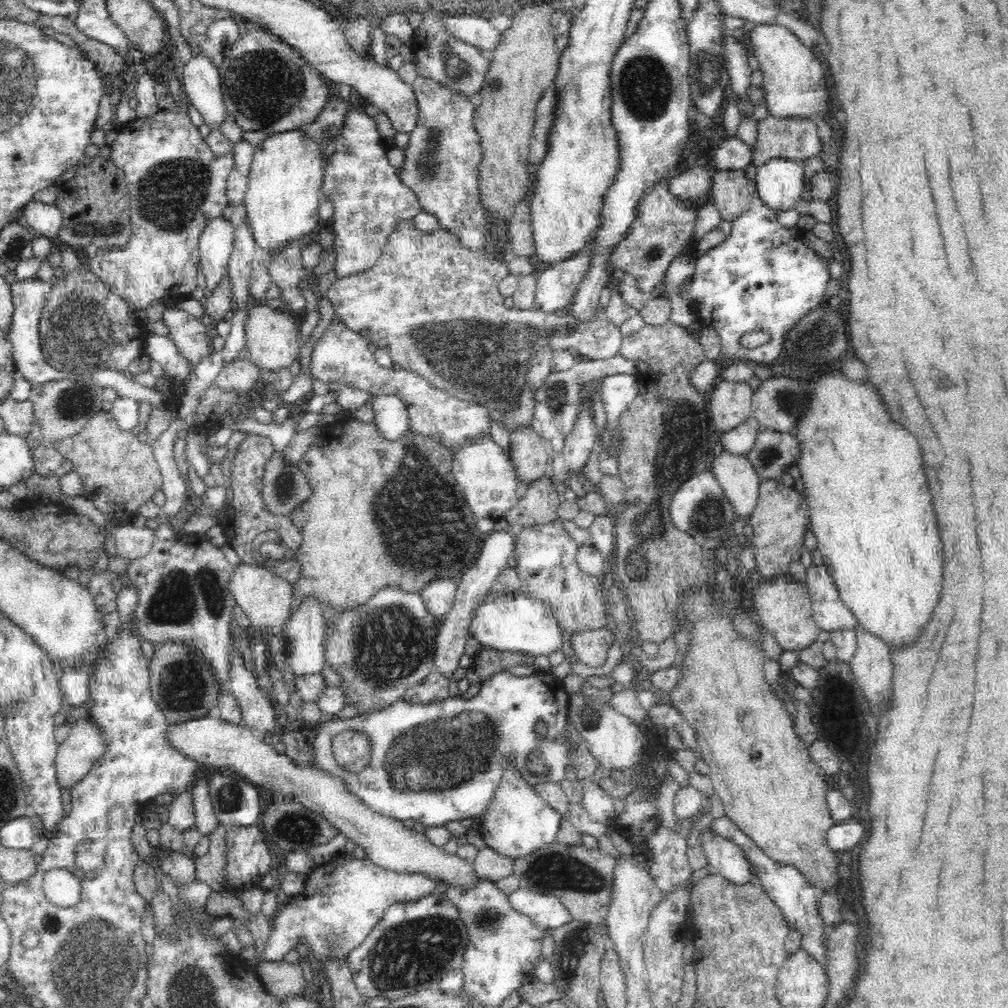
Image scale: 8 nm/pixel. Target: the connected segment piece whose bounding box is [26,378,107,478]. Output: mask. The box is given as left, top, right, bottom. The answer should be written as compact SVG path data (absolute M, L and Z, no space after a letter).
M64 378L44 384L31 384L29 399L33 404L35 421L26 439L36 473L46 477L56 475L62 478L73 470L71 462L56 450L54 442L70 438L84 428L93 414L107 407L102 392L103 389L84 379L73 381L71 378Z

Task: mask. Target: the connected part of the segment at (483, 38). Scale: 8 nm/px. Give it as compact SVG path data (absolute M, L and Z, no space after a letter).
M456 15L441 17L447 34L458 38L478 50L486 49L495 52L497 44L501 42L502 32L498 32L489 19L474 15Z

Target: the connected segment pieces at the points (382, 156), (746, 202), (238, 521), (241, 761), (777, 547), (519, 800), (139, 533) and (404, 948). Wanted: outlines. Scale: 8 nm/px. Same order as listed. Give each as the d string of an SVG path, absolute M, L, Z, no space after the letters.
M351 110L339 132L336 152L325 164L321 194L330 197L334 212L328 220L334 233L334 272L337 278L360 274L376 266L384 252L388 234L404 220L421 211L420 201L411 187L400 182L398 172L388 163L386 144L376 132L376 122L364 110Z
M716 170L710 186L711 204L717 208L721 220L736 220L749 209L752 202L752 182L744 170Z
M248 433L246 438L237 446L238 452L229 464L231 474L230 483L232 492L232 503L228 511L225 512L220 524L223 532L228 537L229 545L232 546L240 561L246 565L255 565L255 558L252 557L252 541L255 536L268 530L273 530L281 535L285 548L288 552L294 552L301 547L303 538L300 536L298 527L292 525L292 520L286 516L277 516L266 509L262 499L263 474L266 462L270 460L275 447L268 436Z
M212 713L182 724L170 724L164 736L172 748L178 749L198 764L234 768L246 781L274 790L283 794L285 801L297 802L304 808L321 814L340 833L345 834L348 840L352 840L355 846L361 846L365 858L378 866L394 871L419 871L439 879L439 882L446 882L451 888L460 888L462 892L479 880L470 861L456 854L446 853L443 847L434 846L424 833L406 828L402 821L369 809L358 797L346 791L342 779L314 767L298 766L287 755L278 754L273 745L266 744L251 729L227 723Z
M762 480L757 506L748 523L754 536L747 545L754 550L756 570L762 576L776 577L789 571L791 562L800 561L805 548L804 536L809 528L809 507L805 494L779 480Z
M506 758L504 763L505 772L488 810L483 814L478 832L488 848L502 856L516 859L552 844L564 817L558 810L548 806L540 794L536 794L532 785L528 784L514 767L511 758Z
M131 523L119 525L112 532L116 540L117 555L128 561L144 557L157 540L154 534L155 530L147 527L137 528Z
M428 895L417 899L414 903L390 905L363 943L348 953L347 965L360 995L368 998L380 996L394 1001L417 991L428 990L429 987L438 987L445 972L462 969L466 946L468 946L468 929L460 918L456 905L446 896Z

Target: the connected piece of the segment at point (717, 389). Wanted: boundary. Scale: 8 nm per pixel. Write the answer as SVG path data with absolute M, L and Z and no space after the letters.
M723 379L715 384L709 400L709 418L718 434L740 426L753 416L754 391L747 382Z

